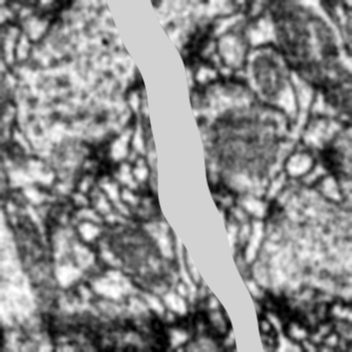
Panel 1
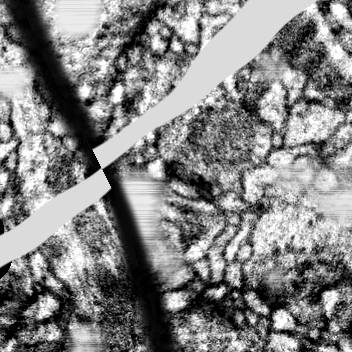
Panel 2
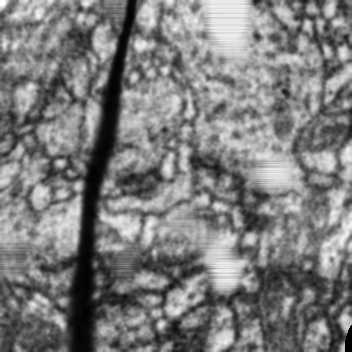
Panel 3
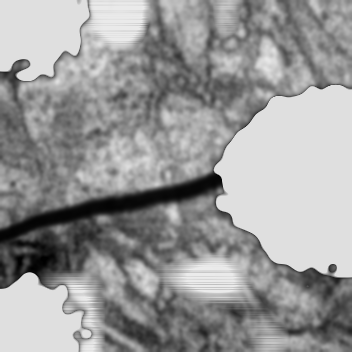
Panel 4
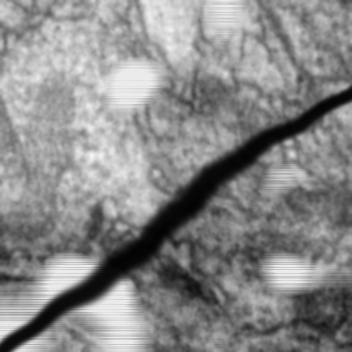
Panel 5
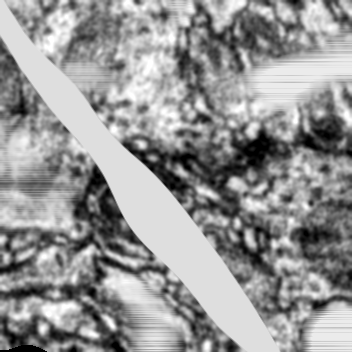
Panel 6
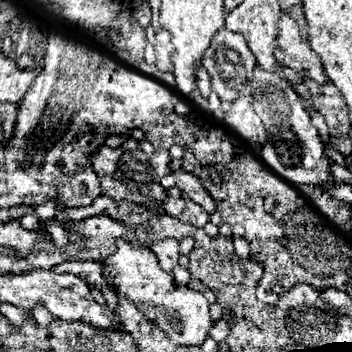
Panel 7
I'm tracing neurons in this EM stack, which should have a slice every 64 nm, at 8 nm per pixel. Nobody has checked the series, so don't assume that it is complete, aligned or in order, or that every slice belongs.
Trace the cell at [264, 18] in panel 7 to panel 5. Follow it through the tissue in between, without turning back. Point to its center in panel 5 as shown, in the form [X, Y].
[247, 21]

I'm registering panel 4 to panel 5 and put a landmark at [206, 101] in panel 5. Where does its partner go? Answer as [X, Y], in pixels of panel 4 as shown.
[218, 97]

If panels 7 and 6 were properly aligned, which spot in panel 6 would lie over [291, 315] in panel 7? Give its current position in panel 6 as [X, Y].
[302, 324]

